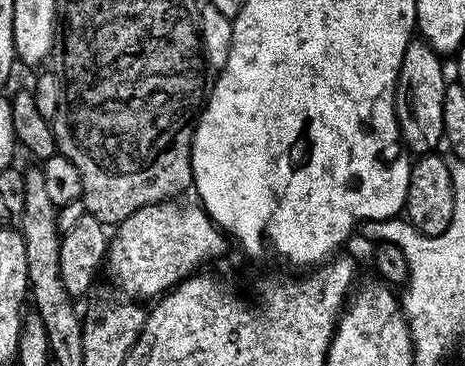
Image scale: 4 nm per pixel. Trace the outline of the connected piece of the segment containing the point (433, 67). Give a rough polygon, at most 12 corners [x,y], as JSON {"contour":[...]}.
{"contour":[[409,42],[396,120],[416,157],[445,142],[441,56]]}

